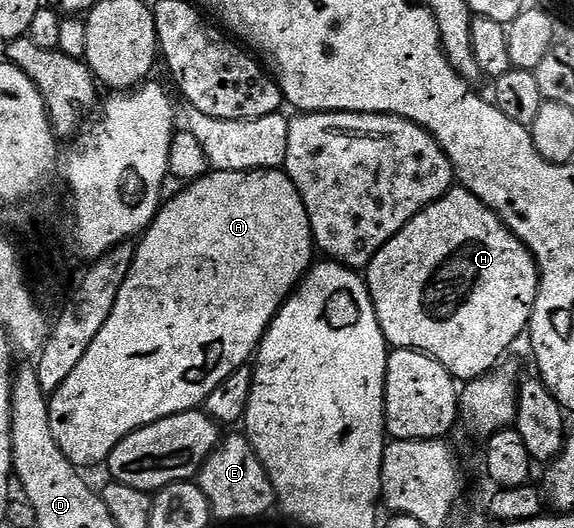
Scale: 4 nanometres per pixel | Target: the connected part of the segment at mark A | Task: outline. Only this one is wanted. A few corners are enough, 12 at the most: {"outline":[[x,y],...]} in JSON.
{"outline":[[280,168],[166,199],[49,396],[78,469],[200,409],[314,263]]}

